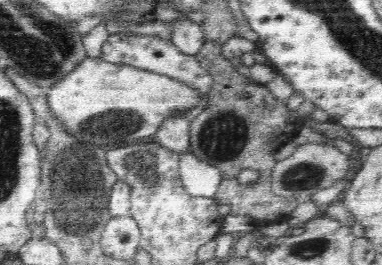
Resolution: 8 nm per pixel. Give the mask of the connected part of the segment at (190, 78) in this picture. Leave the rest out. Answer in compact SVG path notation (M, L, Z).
M110 34L101 47L101 56L99 58L111 64L125 64L177 79L199 91L201 97L207 96L207 92L213 84L212 76L199 64L196 55L185 54L170 40L159 39L158 36Z

